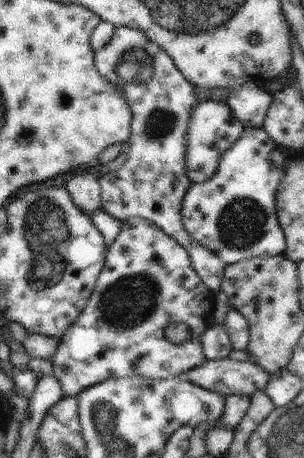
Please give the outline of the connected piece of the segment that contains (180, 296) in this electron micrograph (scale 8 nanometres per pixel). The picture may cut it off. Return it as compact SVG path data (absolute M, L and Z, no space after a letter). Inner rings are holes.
M129 217L127 220L121 221L120 223L119 234L114 238L113 244L108 248L106 261L101 269L93 292L86 302L86 305L83 307L81 314L75 319L74 324L71 325L60 338L58 351L55 353L52 360L53 374L60 380L62 393L65 397L77 398L85 389L111 377L143 377L157 380L179 377L192 368L200 367L201 364L205 363L207 360L202 351L201 337L210 325L213 324L212 311L214 310L214 304L216 303L218 294L209 290L206 284L199 278L199 275L192 267L187 250L176 240L167 236L154 222L141 217ZM171 322L183 322L183 324L187 324L191 332L190 339L181 344L174 344L166 339L163 333L164 327L167 324L171 324Z

